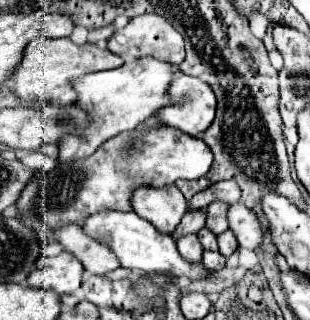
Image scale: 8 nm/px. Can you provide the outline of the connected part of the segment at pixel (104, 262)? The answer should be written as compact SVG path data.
M72 223L60 225L60 229L54 231L52 241L60 243L64 251L70 251L72 255L76 255L86 267L86 271L94 275L106 275L120 267L120 263L116 261L116 255L112 255L100 243L94 243L92 239L88 239L78 225L72 225Z

